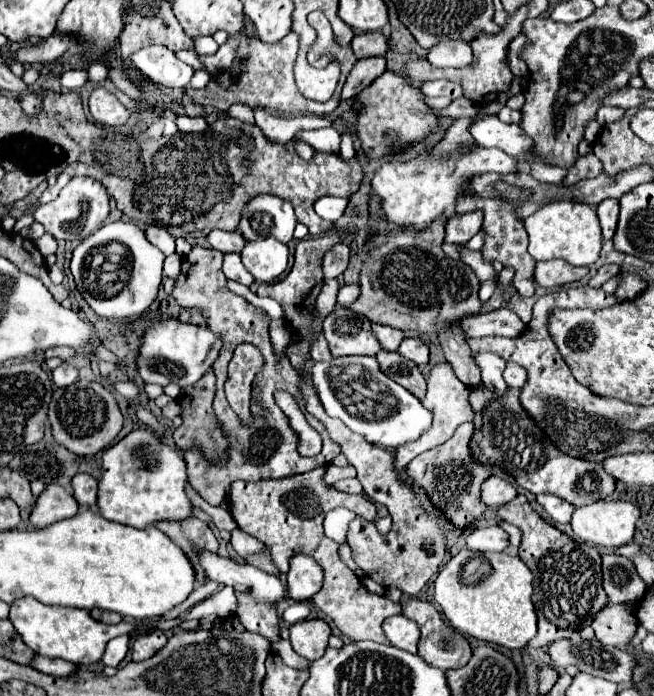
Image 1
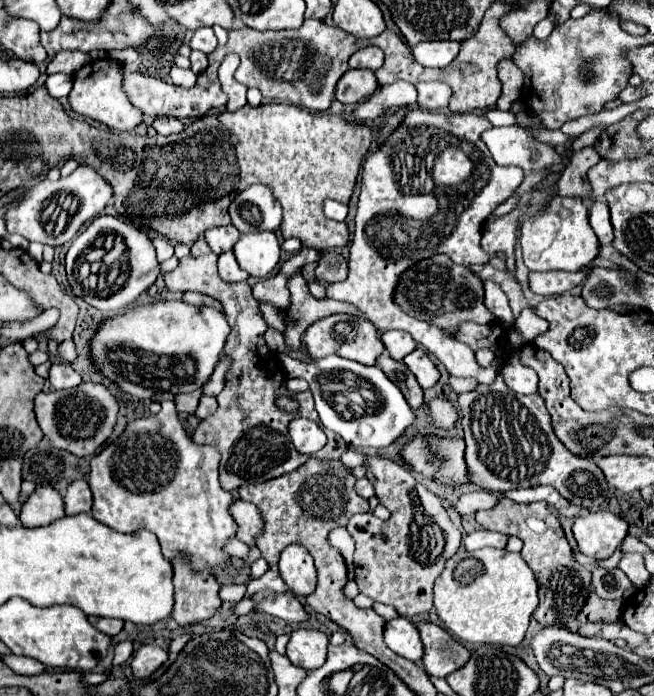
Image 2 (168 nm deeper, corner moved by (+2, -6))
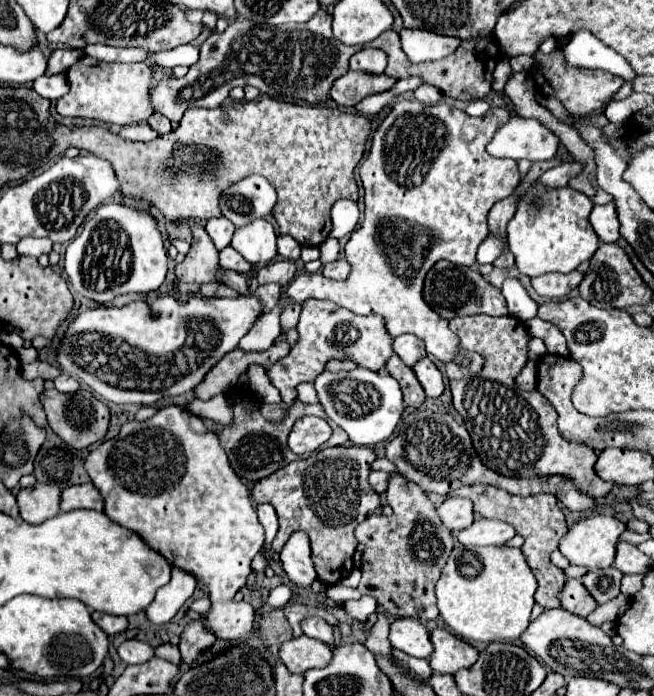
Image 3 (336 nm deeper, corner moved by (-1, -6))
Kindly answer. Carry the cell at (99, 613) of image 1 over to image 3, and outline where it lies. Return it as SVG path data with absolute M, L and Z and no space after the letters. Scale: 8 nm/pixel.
M92 613L92 619L98 623L100 629L104 629L108 635L118 635L124 633L128 627L128 619L126 617L116 617L116 615L108 615L108 613Z

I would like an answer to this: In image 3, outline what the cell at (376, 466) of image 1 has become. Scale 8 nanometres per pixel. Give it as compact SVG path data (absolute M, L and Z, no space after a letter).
M392 475L388 483L388 505L394 515L372 514L358 524L354 534L366 551L362 555L362 579L358 591L370 595L380 607L394 619L414 617L420 621L430 621L438 617L434 585L440 571L454 547L452 533L444 531L440 517L432 501L420 487L404 479L404 475Z

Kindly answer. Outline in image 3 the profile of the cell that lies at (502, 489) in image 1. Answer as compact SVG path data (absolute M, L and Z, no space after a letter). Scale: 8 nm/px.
M452 497L446 499L438 509L438 517L442 519L444 527L450 531L462 531L472 525L474 521L474 511L470 499L464 497Z

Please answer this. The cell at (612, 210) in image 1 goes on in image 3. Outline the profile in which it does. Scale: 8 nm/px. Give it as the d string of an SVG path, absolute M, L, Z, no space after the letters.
M614 203L608 205L594 205L590 213L590 223L604 243L616 243L620 233L618 233L618 217L616 217L616 207Z

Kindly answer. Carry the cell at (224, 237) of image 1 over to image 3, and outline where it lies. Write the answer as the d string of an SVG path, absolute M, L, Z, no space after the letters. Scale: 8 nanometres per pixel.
M216 217L216 219L210 219L210 221L206 223L206 233L210 235L212 243L214 243L220 251L230 245L230 239L232 239L232 235L234 235L234 229L236 229L236 227L232 225L232 221L228 221L228 219L224 219L224 217Z

